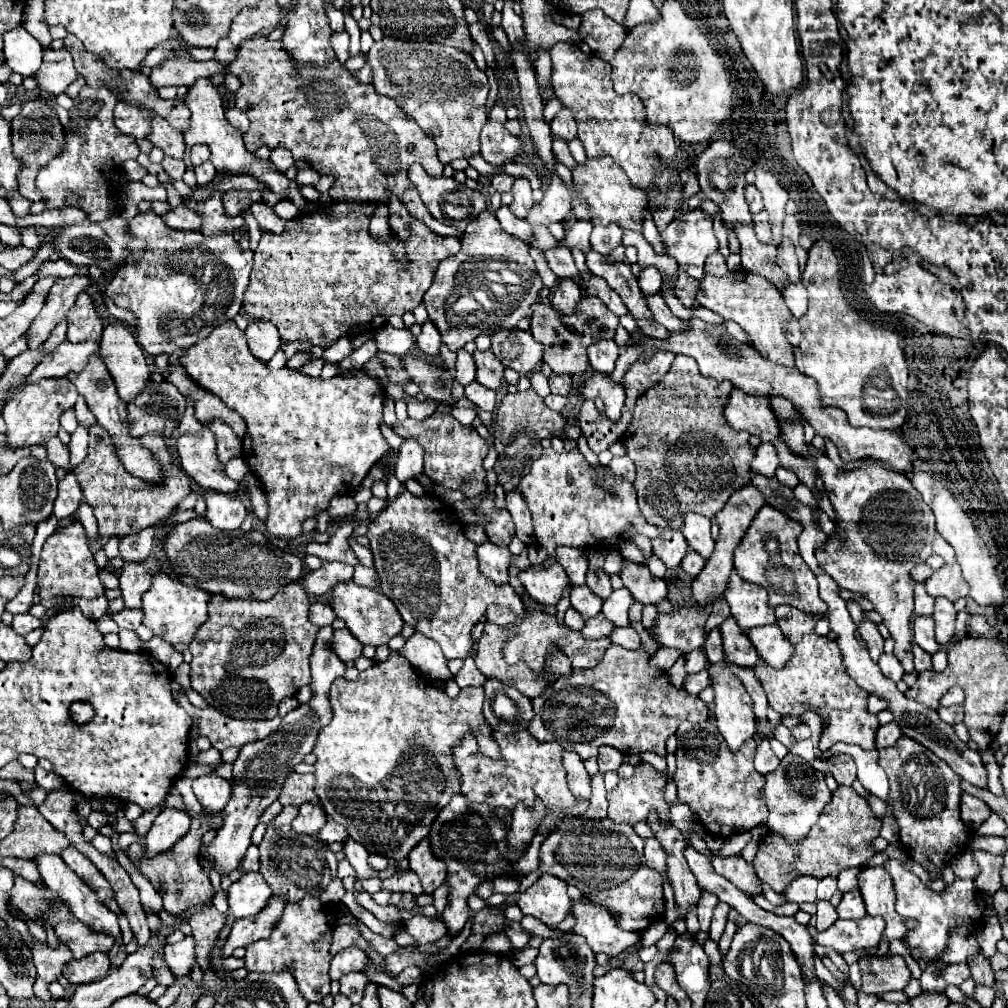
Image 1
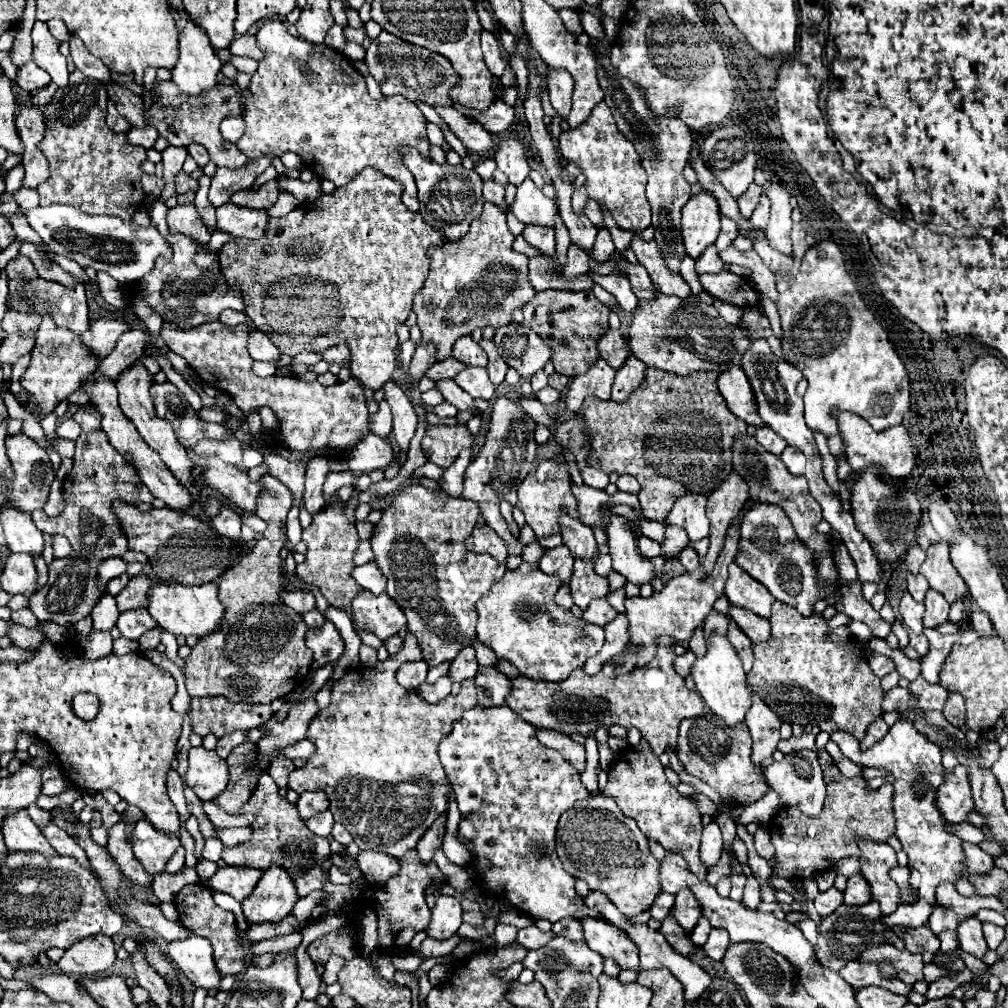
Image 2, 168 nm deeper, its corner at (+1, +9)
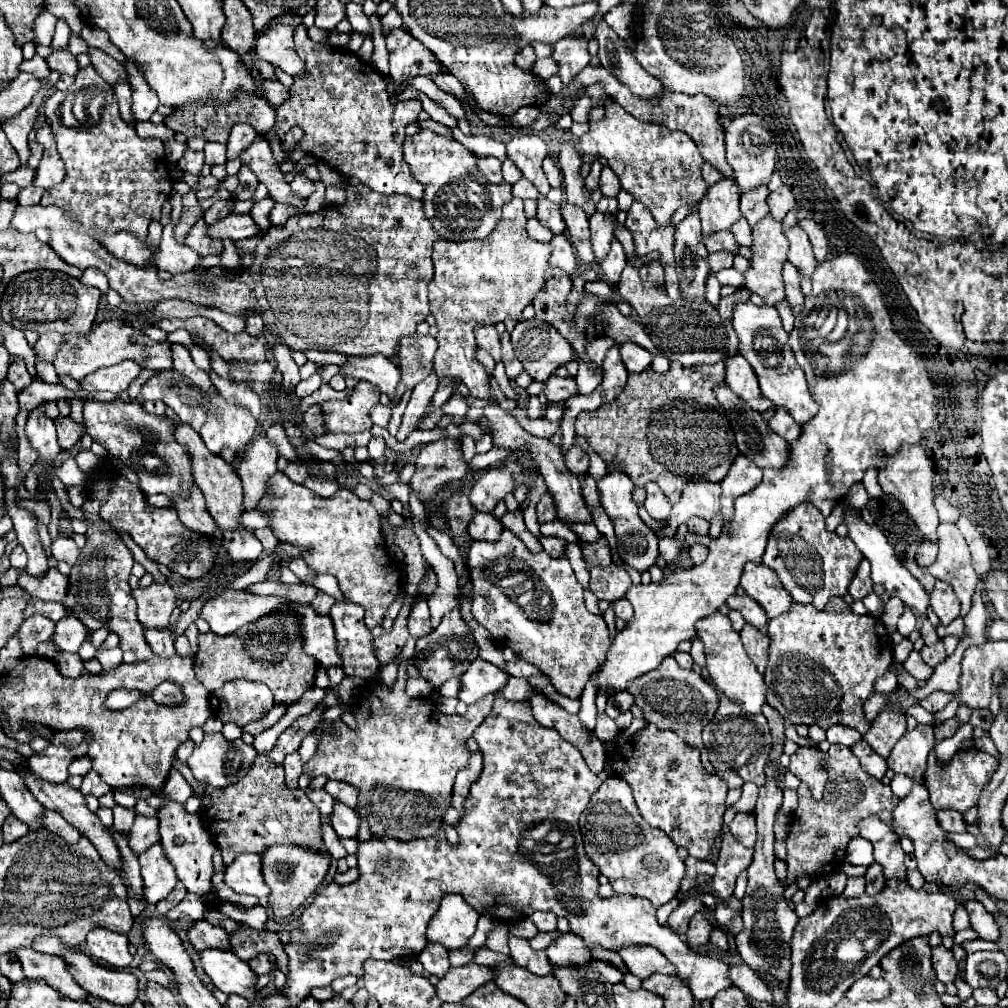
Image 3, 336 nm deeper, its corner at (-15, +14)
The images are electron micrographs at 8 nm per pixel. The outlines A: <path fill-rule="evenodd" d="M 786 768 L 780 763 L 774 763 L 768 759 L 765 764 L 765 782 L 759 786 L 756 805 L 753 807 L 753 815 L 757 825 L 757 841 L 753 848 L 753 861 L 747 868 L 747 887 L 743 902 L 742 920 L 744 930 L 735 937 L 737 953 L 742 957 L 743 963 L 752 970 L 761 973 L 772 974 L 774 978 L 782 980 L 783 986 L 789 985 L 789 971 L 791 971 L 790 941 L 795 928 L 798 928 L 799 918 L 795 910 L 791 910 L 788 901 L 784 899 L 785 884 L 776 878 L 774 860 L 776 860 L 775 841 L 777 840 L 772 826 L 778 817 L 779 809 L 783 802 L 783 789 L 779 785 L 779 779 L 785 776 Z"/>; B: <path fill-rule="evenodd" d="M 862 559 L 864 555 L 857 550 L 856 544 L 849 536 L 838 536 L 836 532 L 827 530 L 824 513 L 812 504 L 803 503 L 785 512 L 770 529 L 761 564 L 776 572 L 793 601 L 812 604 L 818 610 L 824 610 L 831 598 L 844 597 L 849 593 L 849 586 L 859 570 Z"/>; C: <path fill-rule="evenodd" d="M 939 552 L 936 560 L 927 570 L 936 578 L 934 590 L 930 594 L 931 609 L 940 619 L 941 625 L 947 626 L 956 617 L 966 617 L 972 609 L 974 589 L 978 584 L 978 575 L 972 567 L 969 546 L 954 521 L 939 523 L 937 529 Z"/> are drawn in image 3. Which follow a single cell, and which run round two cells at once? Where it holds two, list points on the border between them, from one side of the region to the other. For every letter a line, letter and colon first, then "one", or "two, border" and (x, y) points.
A: one
B: one
C: two, border (937, 580), (945, 581), (953, 589), (960, 603), (959, 615)

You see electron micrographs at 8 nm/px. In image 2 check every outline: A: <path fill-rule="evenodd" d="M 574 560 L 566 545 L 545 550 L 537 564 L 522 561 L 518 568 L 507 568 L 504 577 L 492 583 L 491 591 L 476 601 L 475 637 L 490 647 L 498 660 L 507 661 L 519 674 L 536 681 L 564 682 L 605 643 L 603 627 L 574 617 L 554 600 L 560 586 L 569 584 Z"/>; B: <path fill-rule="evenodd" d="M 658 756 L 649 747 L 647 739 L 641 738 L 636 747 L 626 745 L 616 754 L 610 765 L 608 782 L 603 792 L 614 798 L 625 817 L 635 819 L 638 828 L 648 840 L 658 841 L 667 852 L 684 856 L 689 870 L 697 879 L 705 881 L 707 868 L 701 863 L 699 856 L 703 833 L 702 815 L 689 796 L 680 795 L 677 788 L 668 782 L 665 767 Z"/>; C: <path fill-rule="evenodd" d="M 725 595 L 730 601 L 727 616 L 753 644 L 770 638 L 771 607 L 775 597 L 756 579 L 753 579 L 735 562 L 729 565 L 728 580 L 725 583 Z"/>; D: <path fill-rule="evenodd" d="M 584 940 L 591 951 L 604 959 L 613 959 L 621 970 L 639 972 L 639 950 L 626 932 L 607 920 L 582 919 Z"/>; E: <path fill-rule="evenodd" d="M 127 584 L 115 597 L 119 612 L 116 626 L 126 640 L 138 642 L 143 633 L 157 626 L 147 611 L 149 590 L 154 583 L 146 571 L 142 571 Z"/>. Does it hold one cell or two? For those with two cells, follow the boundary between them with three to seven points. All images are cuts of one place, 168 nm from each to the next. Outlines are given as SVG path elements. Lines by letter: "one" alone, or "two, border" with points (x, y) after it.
A: two, border (537, 564), (543, 572), (556, 575), (563, 584)
B: one
C: two, border (731, 604), (749, 609), (768, 620)
D: one
E: two, border (146, 609), (135, 608), (119, 612)

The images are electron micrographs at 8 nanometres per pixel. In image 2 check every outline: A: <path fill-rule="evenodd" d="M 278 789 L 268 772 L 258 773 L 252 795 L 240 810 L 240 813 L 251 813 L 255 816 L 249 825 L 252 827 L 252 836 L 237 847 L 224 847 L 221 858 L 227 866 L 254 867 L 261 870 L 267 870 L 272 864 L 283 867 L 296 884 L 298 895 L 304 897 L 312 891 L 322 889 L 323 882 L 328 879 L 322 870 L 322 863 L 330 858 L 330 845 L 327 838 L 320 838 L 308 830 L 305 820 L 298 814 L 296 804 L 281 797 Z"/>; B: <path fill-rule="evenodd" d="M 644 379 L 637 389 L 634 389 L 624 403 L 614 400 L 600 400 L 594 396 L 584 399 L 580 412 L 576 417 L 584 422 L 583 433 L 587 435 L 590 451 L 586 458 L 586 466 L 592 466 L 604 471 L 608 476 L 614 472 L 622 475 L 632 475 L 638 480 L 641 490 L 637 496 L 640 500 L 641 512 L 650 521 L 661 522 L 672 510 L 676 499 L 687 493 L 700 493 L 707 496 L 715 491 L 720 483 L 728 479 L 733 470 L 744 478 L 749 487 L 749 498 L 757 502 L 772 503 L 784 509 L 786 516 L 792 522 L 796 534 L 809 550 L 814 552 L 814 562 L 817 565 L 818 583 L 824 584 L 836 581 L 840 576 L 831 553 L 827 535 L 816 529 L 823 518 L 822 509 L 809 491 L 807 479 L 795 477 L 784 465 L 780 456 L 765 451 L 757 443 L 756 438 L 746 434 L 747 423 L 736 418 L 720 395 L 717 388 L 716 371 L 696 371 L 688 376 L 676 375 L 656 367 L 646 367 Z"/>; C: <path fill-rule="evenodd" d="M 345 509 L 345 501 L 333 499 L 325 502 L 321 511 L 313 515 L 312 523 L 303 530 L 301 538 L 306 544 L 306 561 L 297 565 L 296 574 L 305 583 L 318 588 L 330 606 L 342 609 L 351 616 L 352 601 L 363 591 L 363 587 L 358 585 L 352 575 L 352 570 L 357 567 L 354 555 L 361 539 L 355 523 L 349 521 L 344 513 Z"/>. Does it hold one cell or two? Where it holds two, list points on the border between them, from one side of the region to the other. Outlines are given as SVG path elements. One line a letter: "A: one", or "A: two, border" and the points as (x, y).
A: one
B: two, border (745, 434), (738, 433), (733, 438), (731, 444), (733, 469)
C: one

